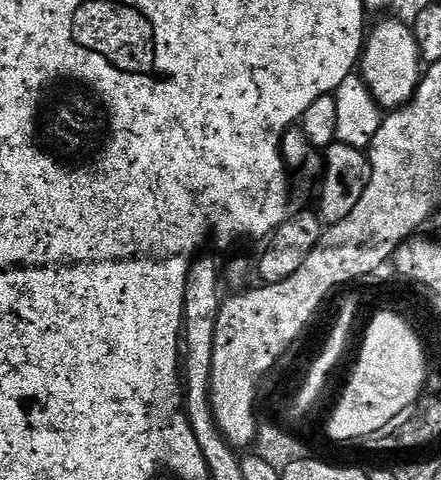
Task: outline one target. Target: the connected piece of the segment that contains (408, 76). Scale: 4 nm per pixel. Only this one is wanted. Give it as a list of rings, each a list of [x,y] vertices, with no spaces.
[[[386,18],[378,27],[369,31],[362,47],[360,77],[366,82],[378,105],[387,111],[406,105],[418,88],[418,81],[424,73],[422,54],[418,51],[416,36],[409,25]]]

